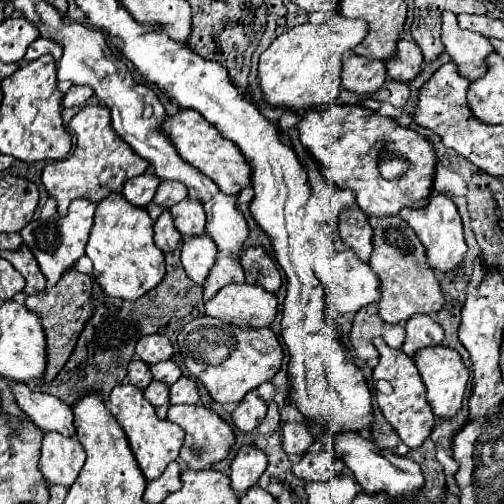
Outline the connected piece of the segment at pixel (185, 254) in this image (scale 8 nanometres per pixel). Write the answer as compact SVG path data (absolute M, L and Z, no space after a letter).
M200 234L200 236L192 236L184 240L180 258L182 258L186 274L196 284L204 284L210 268L216 262L216 254L218 254L218 248L214 246L214 240L208 234Z

